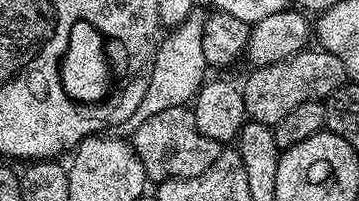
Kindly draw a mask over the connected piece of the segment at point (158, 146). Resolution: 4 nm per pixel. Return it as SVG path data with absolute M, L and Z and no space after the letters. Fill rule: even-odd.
M190 107L161 110L161 114L153 114L153 118L139 120L139 129L129 143L141 158L148 177L160 182L169 179L187 179L205 174L213 162L221 159L221 145L213 138L205 138L201 130L197 130L194 111Z

